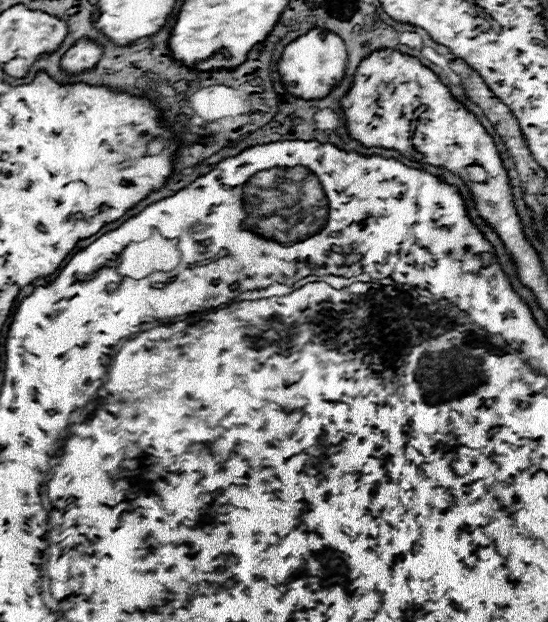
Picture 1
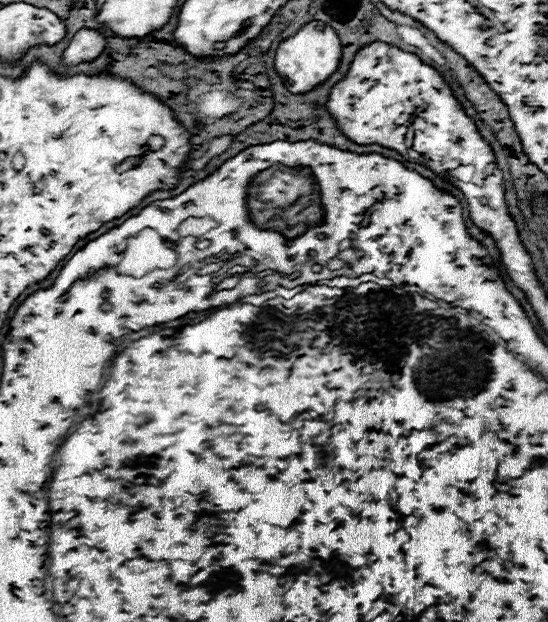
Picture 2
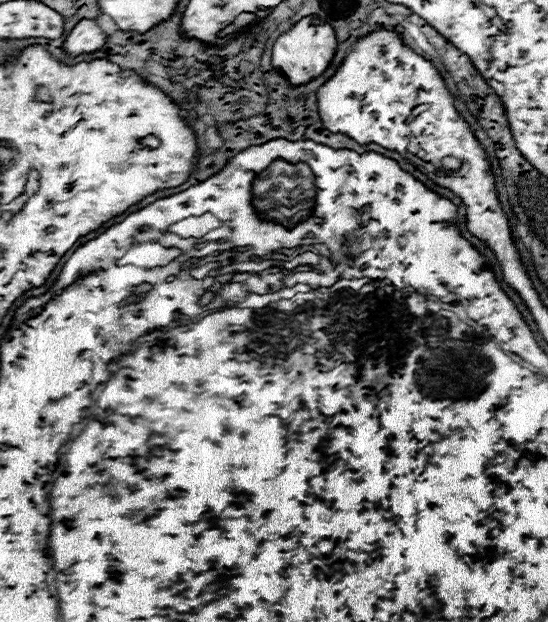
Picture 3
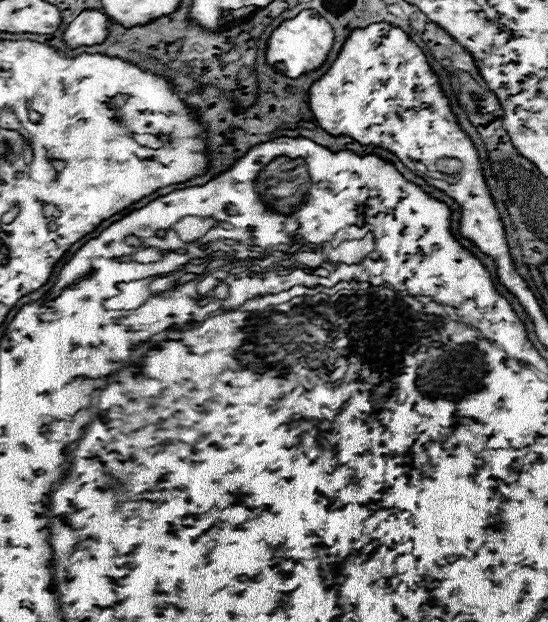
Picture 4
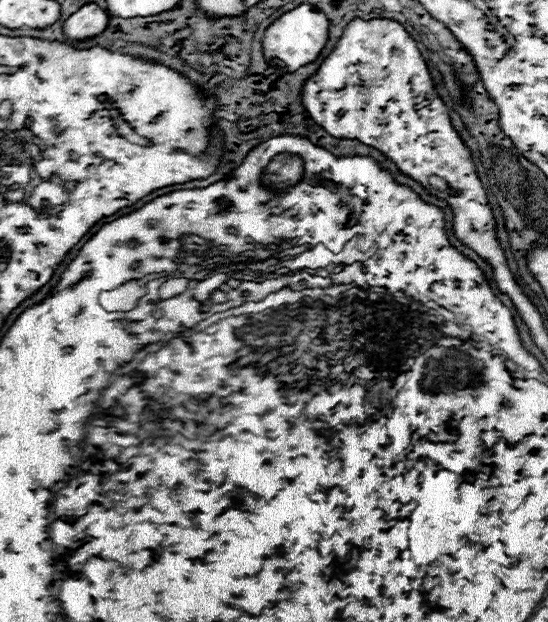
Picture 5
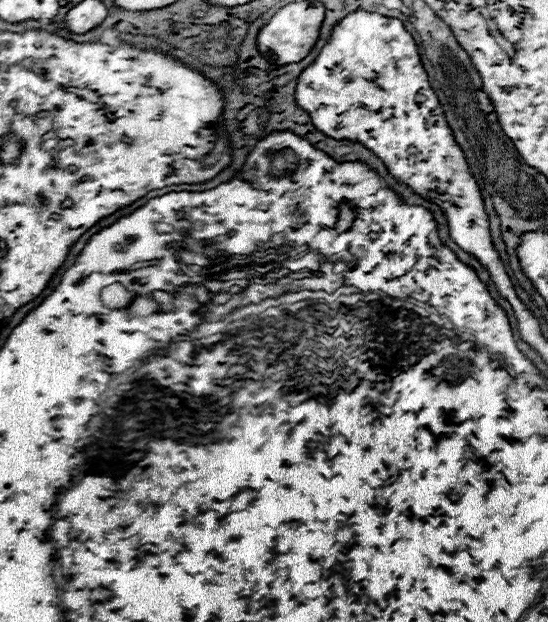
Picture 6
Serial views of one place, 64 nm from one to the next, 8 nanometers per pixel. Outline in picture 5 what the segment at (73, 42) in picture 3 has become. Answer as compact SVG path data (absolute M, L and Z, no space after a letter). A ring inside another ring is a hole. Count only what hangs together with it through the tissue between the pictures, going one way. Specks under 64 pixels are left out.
M84 4L64 22L64 34L70 40L86 40L100 34L108 24L108 14L98 4Z

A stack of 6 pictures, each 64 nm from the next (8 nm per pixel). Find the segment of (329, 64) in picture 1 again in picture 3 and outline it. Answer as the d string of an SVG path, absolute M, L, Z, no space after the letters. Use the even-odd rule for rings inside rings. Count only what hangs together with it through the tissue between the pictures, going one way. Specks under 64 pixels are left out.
M304 16L288 32L280 34L272 46L272 66L282 72L292 84L306 84L310 78L320 76L332 62L336 52L336 34L330 24L318 16Z

